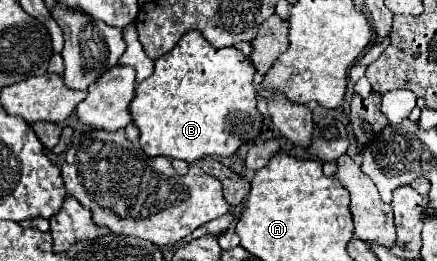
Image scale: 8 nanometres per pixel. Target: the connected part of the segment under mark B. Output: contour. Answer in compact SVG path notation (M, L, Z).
M190 30L180 42L164 56L154 60L150 78L136 84L136 96L130 102L132 122L140 130L140 146L148 156L168 156L186 162L204 156L232 156L244 142L260 136L262 116L256 110L258 98L254 90L254 66L234 46L216 48L200 30Z

